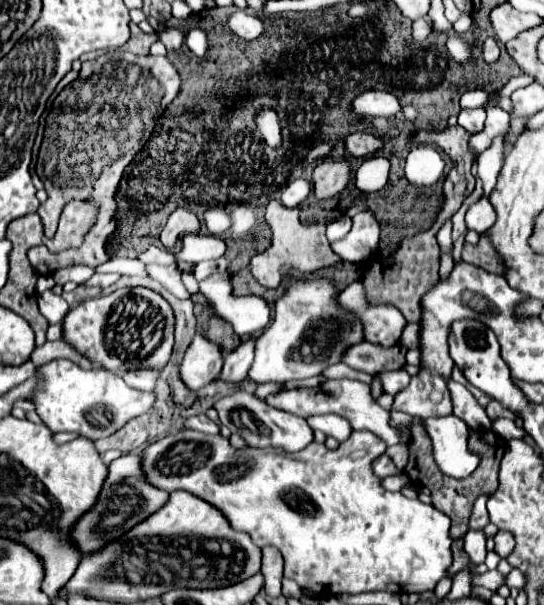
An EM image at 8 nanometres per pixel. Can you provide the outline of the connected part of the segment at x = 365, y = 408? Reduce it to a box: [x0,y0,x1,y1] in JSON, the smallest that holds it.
[270,380,410,446]

